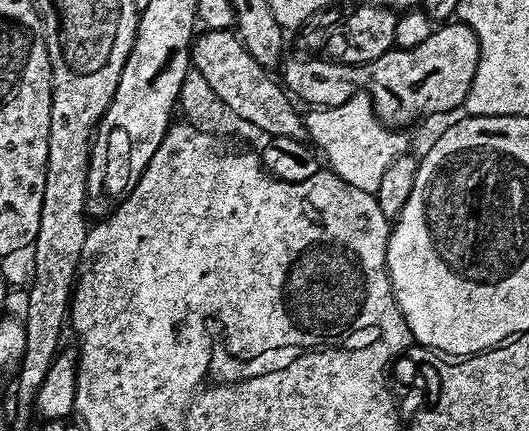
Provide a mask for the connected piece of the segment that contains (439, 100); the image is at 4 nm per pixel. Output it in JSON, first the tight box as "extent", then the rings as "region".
{"extent":[281,21,483,129],"region":[[[461,21],[443,22],[430,34],[428,41],[419,44],[413,49],[390,48],[388,53],[381,54],[373,61],[353,65],[348,63],[331,63],[325,57],[293,57],[287,58],[281,64],[281,82],[287,92],[295,100],[308,103],[313,108],[335,108],[336,105],[344,105],[357,93],[365,93],[373,101],[374,112],[382,123],[395,129],[405,127],[410,121],[418,117],[430,117],[442,115],[445,111],[454,111],[465,104],[468,97],[468,89],[472,89],[472,77],[480,74],[478,62],[482,59],[483,44],[479,43],[476,33],[467,23]]]}

